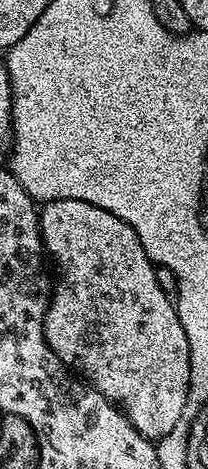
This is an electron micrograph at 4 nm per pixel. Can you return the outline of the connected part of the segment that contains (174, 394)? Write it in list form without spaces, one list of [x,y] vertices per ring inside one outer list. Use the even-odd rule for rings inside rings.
[[[81,199],[46,202],[39,209],[39,230],[46,256],[50,260],[52,257],[59,268],[59,281],[57,277],[53,300],[43,320],[49,347],[64,365],[82,374],[91,388],[118,406],[142,437],[158,442],[184,420],[183,412],[189,409],[189,339],[185,339],[175,302],[163,290],[160,274],[145,255],[137,231],[117,215]]]

